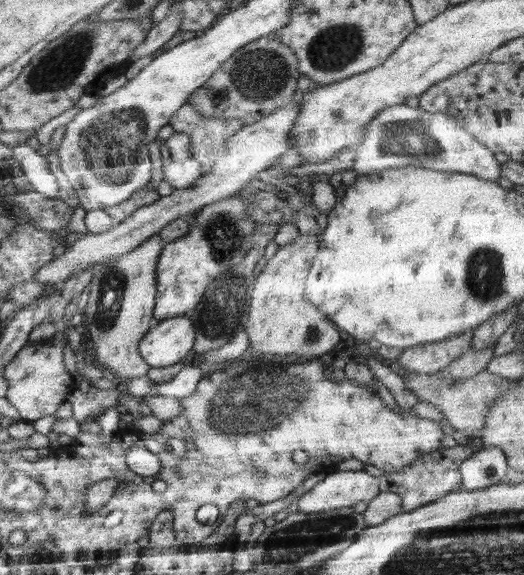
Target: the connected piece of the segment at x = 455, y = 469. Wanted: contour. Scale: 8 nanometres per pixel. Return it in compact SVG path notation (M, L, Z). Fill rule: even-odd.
M460 443L453 448L439 448L426 455L417 457L415 462L409 466L403 466L399 472L383 474L379 477L379 488L381 492L395 492L402 498L402 512L415 510L421 505L427 505L430 502L444 498L449 493L457 492L462 488L460 478L461 464L469 458L475 450Z

